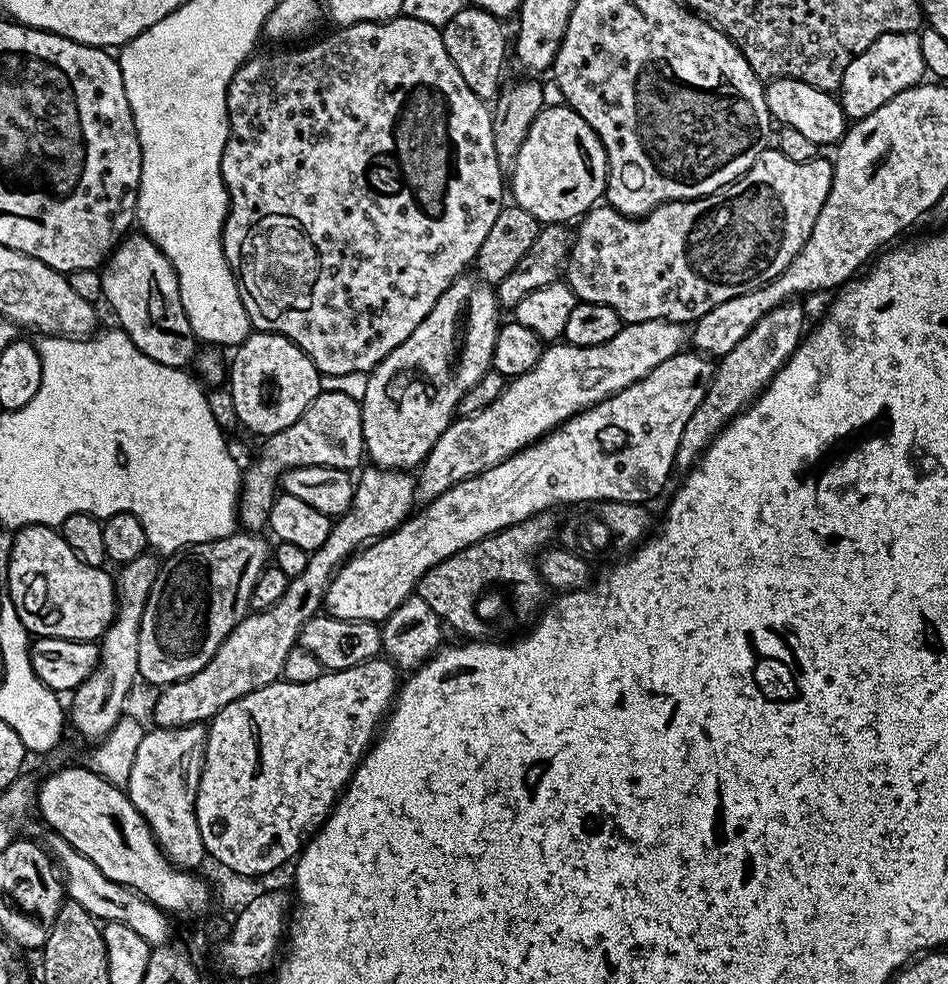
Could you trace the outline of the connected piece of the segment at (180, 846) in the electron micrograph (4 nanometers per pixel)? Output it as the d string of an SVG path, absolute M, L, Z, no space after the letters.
M188 724L185 728L153 727L145 731L126 785L130 802L152 828L160 851L177 868L185 870L196 870L206 860L196 821L196 791L204 768L205 739L204 724Z

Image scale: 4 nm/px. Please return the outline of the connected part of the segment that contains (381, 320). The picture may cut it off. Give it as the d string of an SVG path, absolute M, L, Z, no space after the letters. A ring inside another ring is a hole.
M403 14L395 16L393 20L386 20L382 24L362 22L340 26L332 31L336 32L322 37L321 40L313 39L299 46L280 46L277 47L280 48L277 52L264 52L261 56L253 55L240 65L228 87L228 141L220 163L224 188L228 192L228 216L224 219L224 253L228 259L228 265L232 267L232 272L236 275L236 285L240 291L242 306L246 306L248 320L257 332L277 332L280 336L285 336L287 340L292 340L312 359L316 369L328 378L338 374L369 373L376 365L381 364L394 349L402 346L402 342L406 342L406 338L410 338L410 334L418 330L422 318L426 318L426 314L434 310L434 302L438 302L438 298L442 298L445 290L467 269L464 267L467 264L469 267L475 261L482 242L486 242L486 234L490 234L490 226L494 226L494 218L498 218L498 214L506 206L506 176L494 154L492 113L489 105L480 100L474 94L474 90L470 90L470 86L466 86L466 78L458 74L458 66L454 66L450 54L446 54L443 31L430 26L430 22L418 22L418 18L410 18Z

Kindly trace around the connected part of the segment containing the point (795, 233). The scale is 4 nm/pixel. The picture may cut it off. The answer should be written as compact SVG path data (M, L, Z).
M766 150L757 158L754 166L750 166L750 170L746 170L746 174L742 174L732 184L718 189L714 194L703 196L697 200L671 200L665 204L659 204L653 212L647 212L645 216L639 218L624 216L618 209L611 206L590 208L580 217L574 228L572 251L568 253L566 265L566 283L571 286L577 301L610 306L620 315L624 324L669 320L671 324L691 325L702 314L714 310L714 306L728 301L729 298L738 298L738 294L753 292L758 286L778 278L778 274L782 274L786 270L786 266L790 266L790 262L798 254L798 250L802 250L810 230L814 230L818 210L822 210L826 196L830 194L832 165L831 159L823 160L823 158L806 162L790 162L790 158L786 158L786 154L782 154L778 150Z

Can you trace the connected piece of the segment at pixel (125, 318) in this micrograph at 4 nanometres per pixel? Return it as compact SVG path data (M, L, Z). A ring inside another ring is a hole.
M129 234L117 244L100 272L102 278L103 299L108 300L112 312L116 315L115 323L124 331L128 339L142 350L154 362L171 368L189 367L188 363L196 356L196 340L198 333L190 326L186 310L182 306L180 297L180 279L176 276L176 267L162 254L162 250L143 234Z

